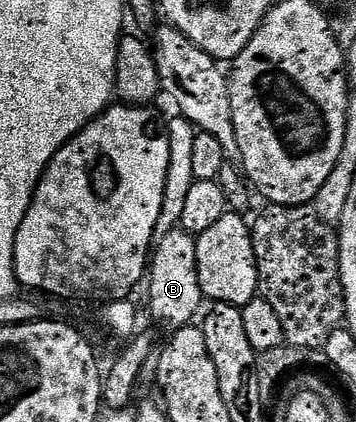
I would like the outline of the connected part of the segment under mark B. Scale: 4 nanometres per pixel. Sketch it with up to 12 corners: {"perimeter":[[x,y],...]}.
{"perimeter":[[195,237],[157,239],[148,262],[148,304],[175,332],[203,303]]}

